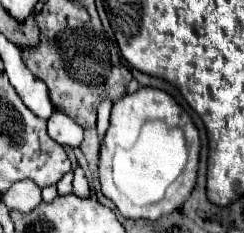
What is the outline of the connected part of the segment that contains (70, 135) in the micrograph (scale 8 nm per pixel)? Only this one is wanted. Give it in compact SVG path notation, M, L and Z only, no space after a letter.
M53 111L47 119L47 133L63 147L79 147L83 141L83 127L77 125L73 119L69 119L61 111Z

